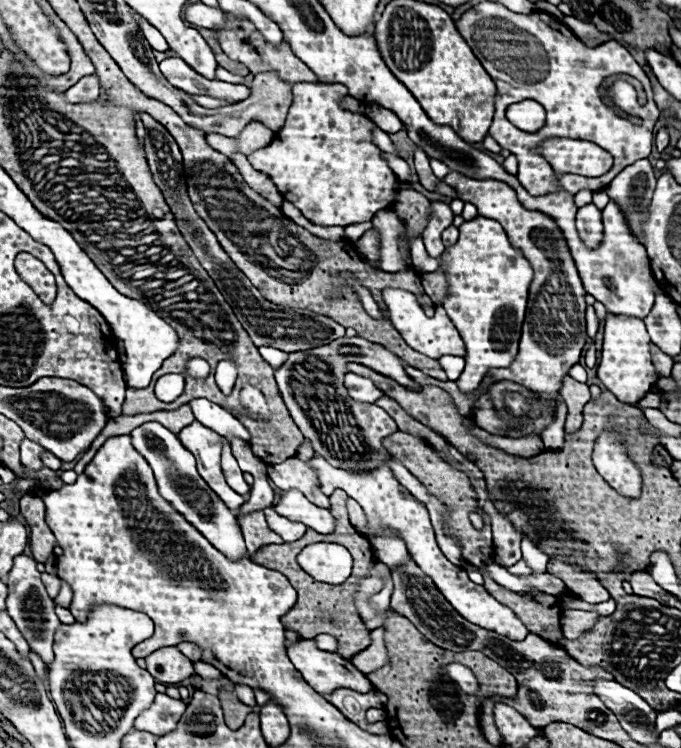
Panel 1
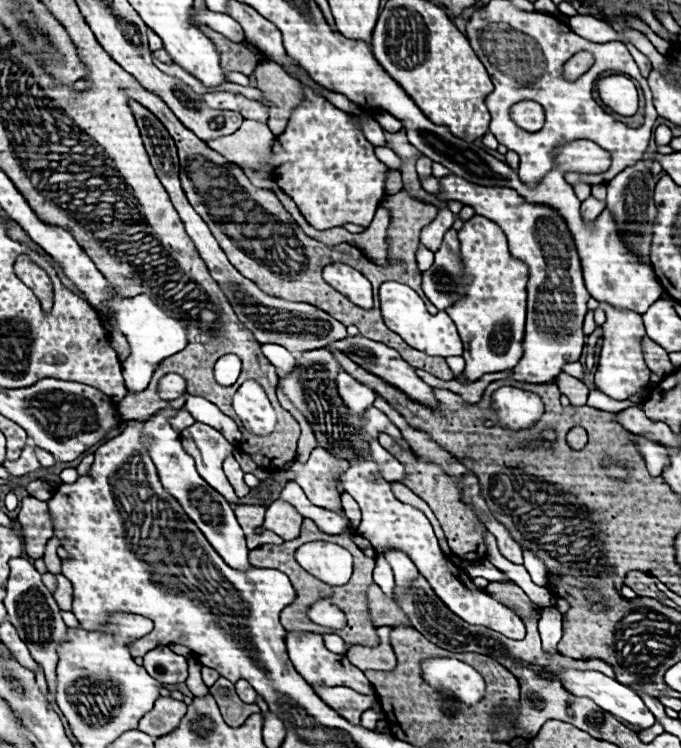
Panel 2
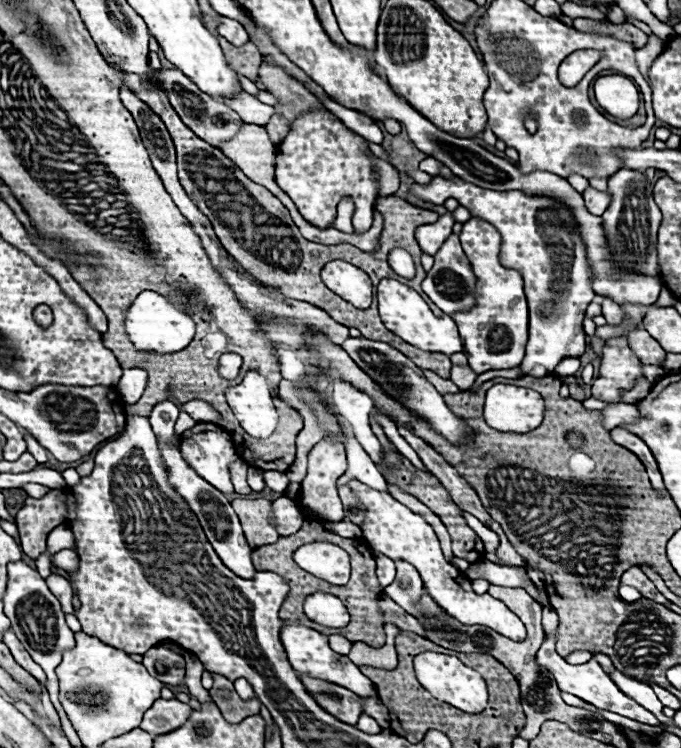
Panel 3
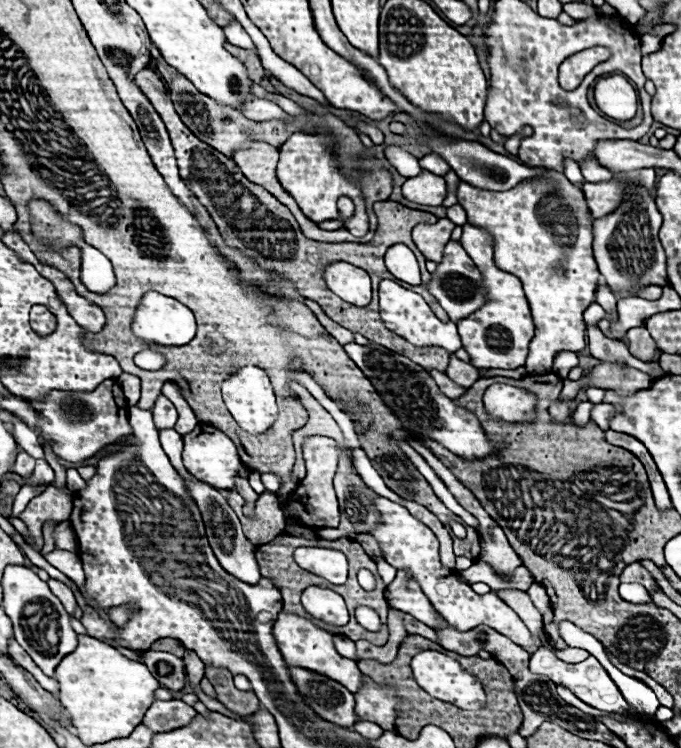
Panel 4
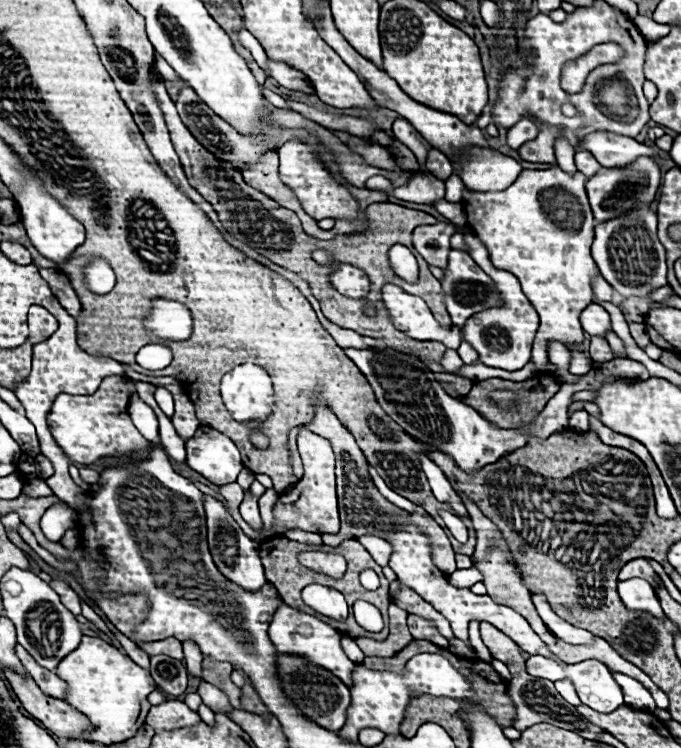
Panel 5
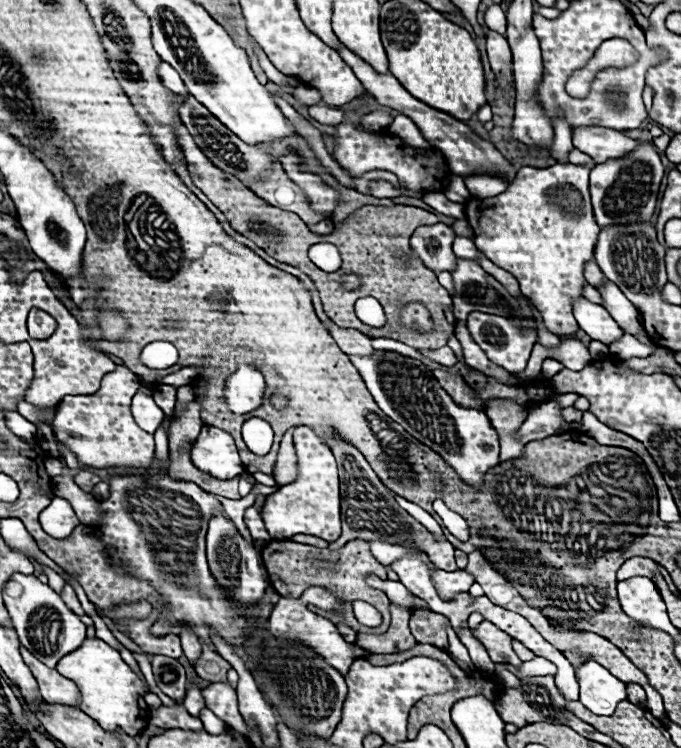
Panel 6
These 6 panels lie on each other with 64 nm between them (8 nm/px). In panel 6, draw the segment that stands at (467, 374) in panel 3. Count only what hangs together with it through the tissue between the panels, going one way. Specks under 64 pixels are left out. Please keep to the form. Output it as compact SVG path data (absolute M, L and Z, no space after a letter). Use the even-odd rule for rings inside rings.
M444 346L444 348L440 348L440 350L422 350L422 356L426 356L426 358L430 358L430 360L434 360L434 362L438 362L438 364L444 364L444 366L454 366L454 364L458 364L458 358L456 358L456 354L454 354L454 350L450 350L448 346Z

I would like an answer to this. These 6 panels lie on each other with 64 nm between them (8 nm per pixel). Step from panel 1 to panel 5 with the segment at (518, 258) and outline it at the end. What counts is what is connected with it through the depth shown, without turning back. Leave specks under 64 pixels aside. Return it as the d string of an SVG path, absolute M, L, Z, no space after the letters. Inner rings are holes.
M466 228L464 233L464 242L468 246L468 254L472 260L494 281L494 288L498 295L501 295L502 305L470 316L462 328L462 334L464 334L466 342L470 342L470 346L474 346L474 350L478 352L480 364L486 364L492 368L502 368L508 372L520 370L530 360L532 340L538 330L538 314L524 296L519 280L513 274L493 266L488 248L469 228Z

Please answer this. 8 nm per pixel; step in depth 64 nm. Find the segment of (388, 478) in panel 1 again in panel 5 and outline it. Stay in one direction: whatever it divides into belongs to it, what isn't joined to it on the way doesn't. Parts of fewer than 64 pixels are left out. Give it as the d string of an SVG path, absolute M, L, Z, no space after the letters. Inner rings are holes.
M395 521L390 528L392 529L377 533L380 538L386 540L386 542L390 542L390 546L392 546L392 556L390 556L388 566L398 574L400 582L412 586L426 602L430 602L430 604L450 622L450 626L452 626L456 638L460 638L460 640L470 645L468 624L470 624L472 620L490 622L492 626L496 626L498 630L502 630L506 636L510 636L524 652L556 658L556 656L546 648L546 644L538 638L538 634L530 628L530 624L528 624L518 612L514 612L514 610L508 608L508 606L502 606L502 604L494 602L488 594L478 596L478 594L470 592L468 588L454 588L454 586L448 582L446 574L442 574L442 570L438 570L438 566L432 562L430 538L428 538L422 530L418 530L418 526Z

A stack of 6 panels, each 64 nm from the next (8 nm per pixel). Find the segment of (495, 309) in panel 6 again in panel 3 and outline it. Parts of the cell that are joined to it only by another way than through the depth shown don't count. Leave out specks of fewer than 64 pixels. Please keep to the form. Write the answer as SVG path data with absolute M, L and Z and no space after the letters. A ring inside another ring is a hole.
M450 234L450 238L446 238L440 246L438 256L434 256L432 270L428 270L426 278L422 280L422 290L444 314L454 314L458 310L468 310L474 306L474 272L470 268L466 254L462 252L456 234Z

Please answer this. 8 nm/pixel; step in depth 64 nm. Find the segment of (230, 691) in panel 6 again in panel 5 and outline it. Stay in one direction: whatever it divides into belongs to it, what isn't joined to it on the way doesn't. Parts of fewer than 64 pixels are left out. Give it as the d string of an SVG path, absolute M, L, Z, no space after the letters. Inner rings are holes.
M200 682L198 694L202 696L204 704L210 706L216 714L222 714L222 710L232 710L232 706L228 704L226 694L220 692L216 686L212 686L212 684L208 684L208 682Z

